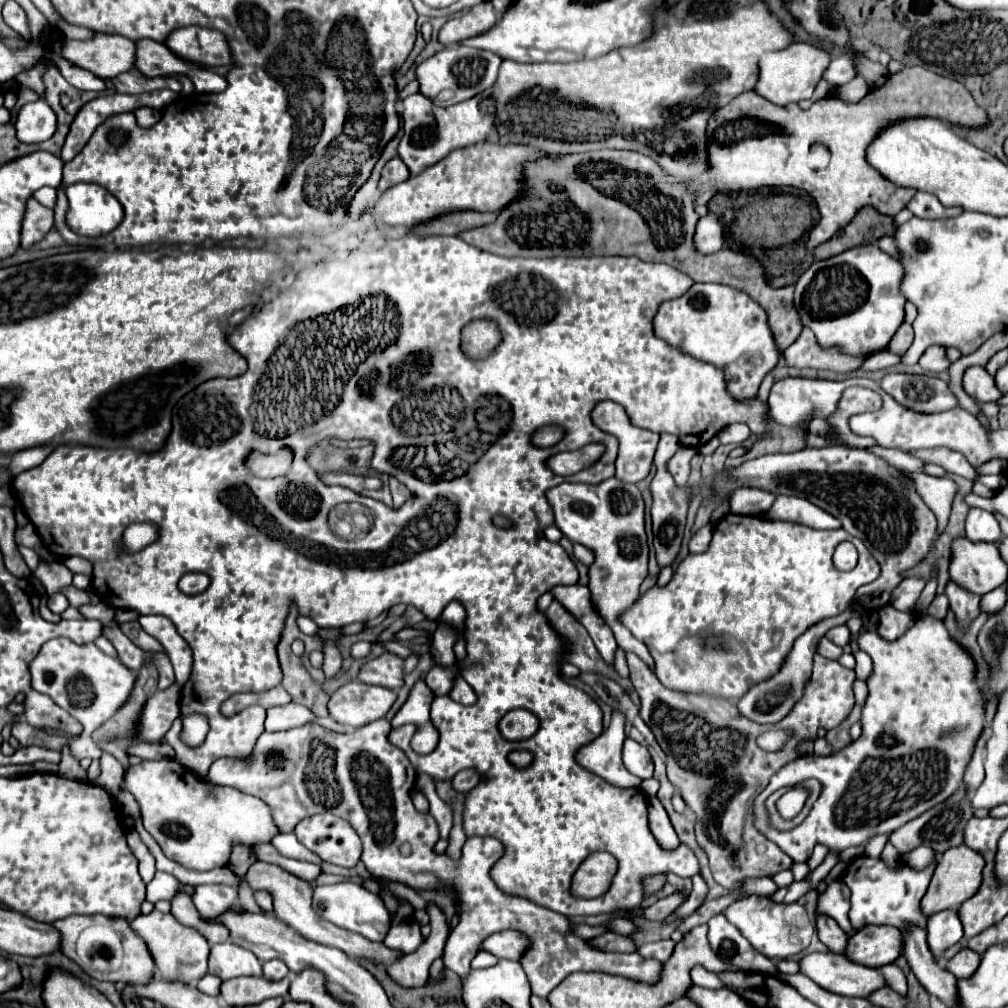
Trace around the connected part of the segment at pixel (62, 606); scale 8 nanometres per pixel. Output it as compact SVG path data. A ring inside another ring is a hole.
M53 593L53 595L49 595L47 605L49 605L49 609L51 609L53 613L61 615L61 613L69 607L69 601L67 601L67 597L65 597L63 593Z

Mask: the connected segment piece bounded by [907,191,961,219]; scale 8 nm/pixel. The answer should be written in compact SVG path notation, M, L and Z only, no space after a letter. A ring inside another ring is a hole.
M917 193L909 203L907 209L915 215L915 217L931 217L931 219L941 219L941 217L955 217L961 213L961 207L945 207L939 203L939 199L935 199L935 195L931 193Z

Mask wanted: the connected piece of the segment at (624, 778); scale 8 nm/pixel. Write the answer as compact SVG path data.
M613 713L611 725L607 731L601 733L595 741L583 745L577 751L577 763L595 775L601 775L609 783L615 783L617 787L639 787L641 779L631 775L623 761L621 761L621 749L625 741L625 717L621 713Z

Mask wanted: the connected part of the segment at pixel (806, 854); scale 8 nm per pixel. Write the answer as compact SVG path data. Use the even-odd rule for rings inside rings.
M931 615L919 617L915 625L895 641L887 641L867 629L851 635L851 641L853 639L857 641L859 649L867 651L873 659L873 673L867 679L869 695L861 715L861 737L827 757L805 755L789 761L771 777L769 785L753 801L755 829L777 843L793 861L807 861L813 853L813 847L819 843L837 853L847 847L863 845L867 843L867 839L881 833L891 833L905 825L909 819L915 819L917 815L943 803L961 787L963 773L985 727L985 695L983 681L977 677L977 663L973 655L949 635L941 619L935 619ZM807 779L817 779L821 783L821 795L815 801L809 817L799 827L787 833L769 829L763 807L765 799L781 787L793 787Z

